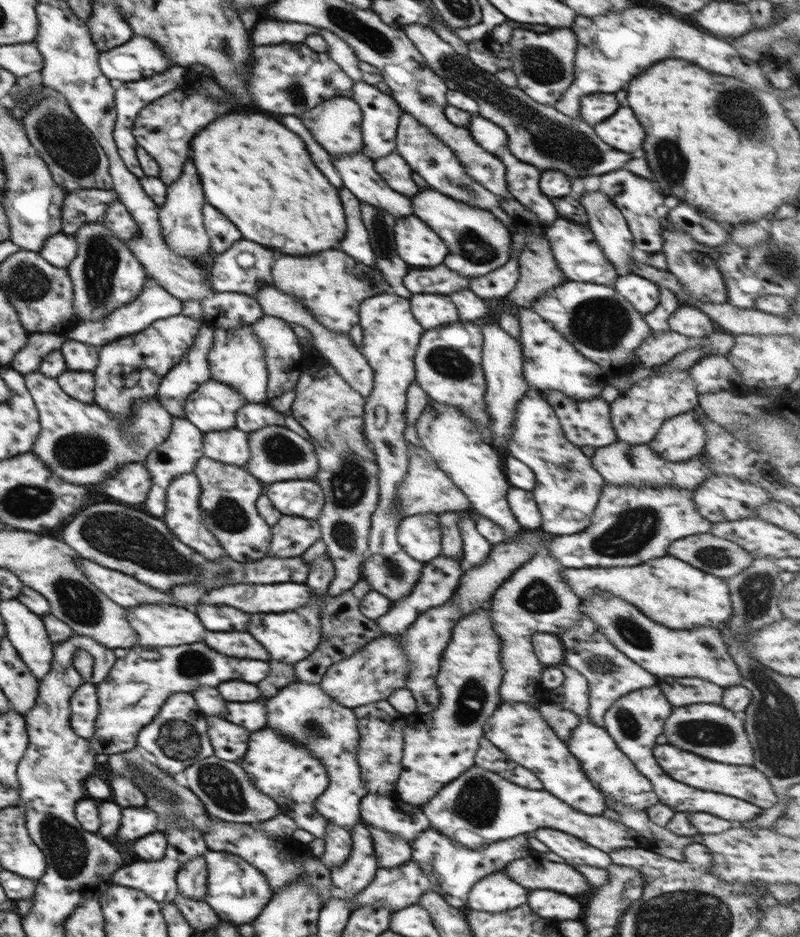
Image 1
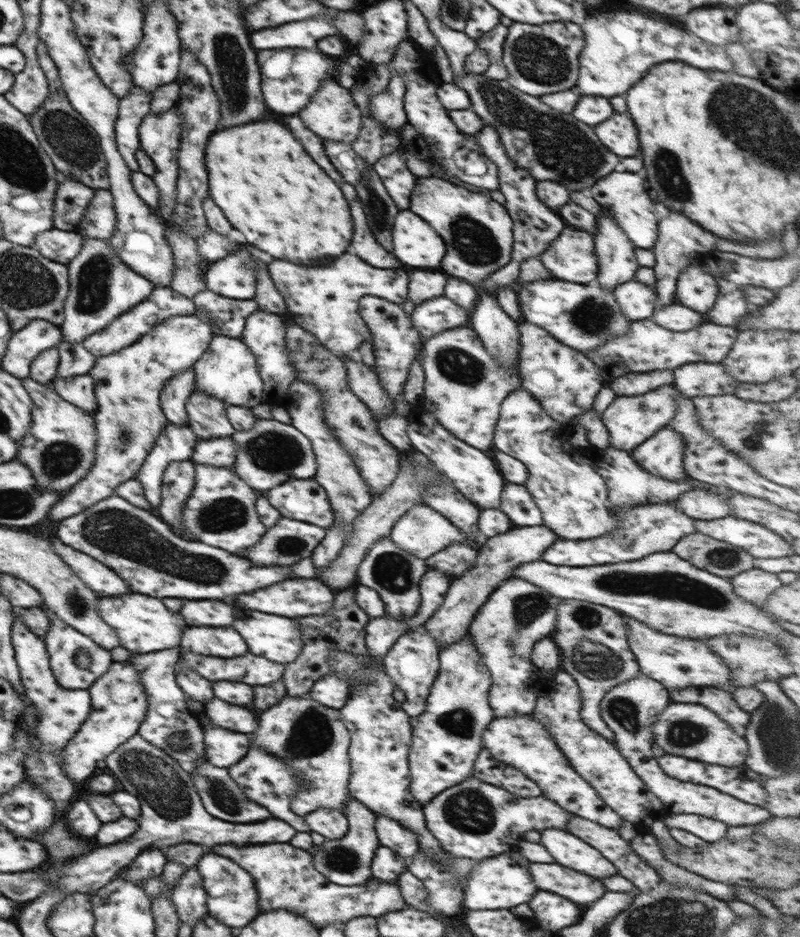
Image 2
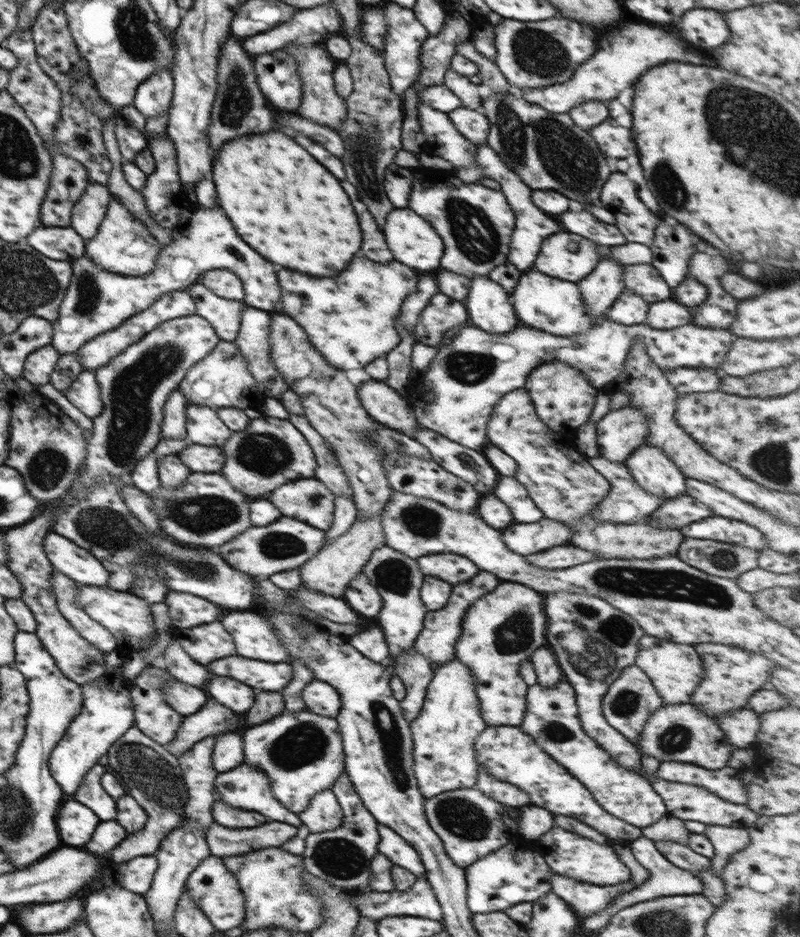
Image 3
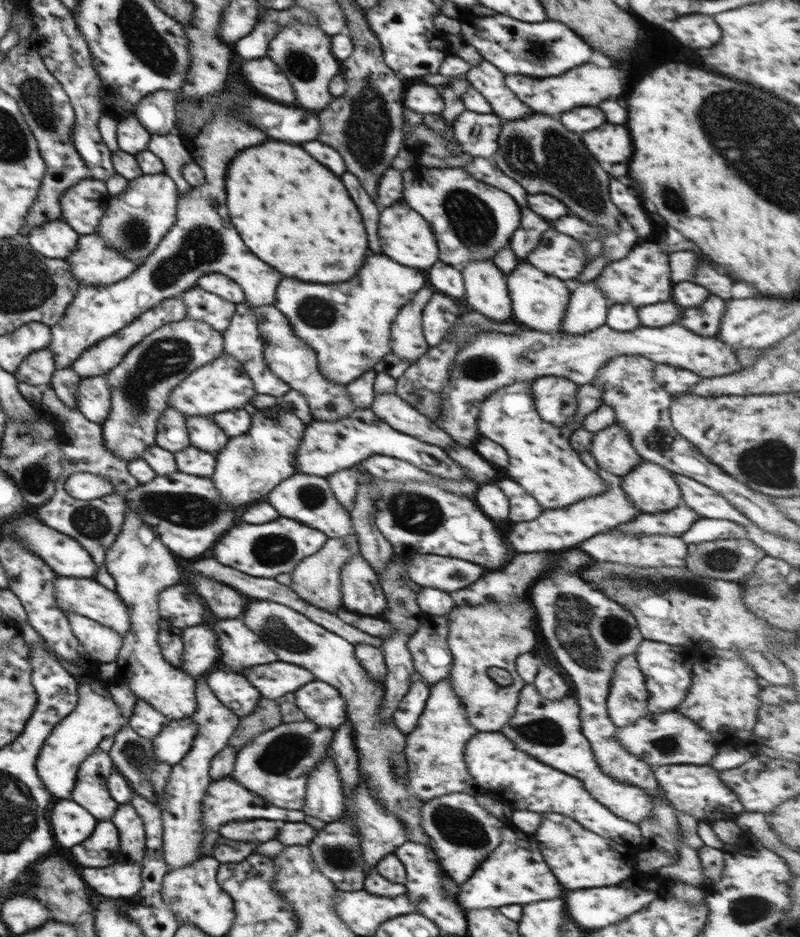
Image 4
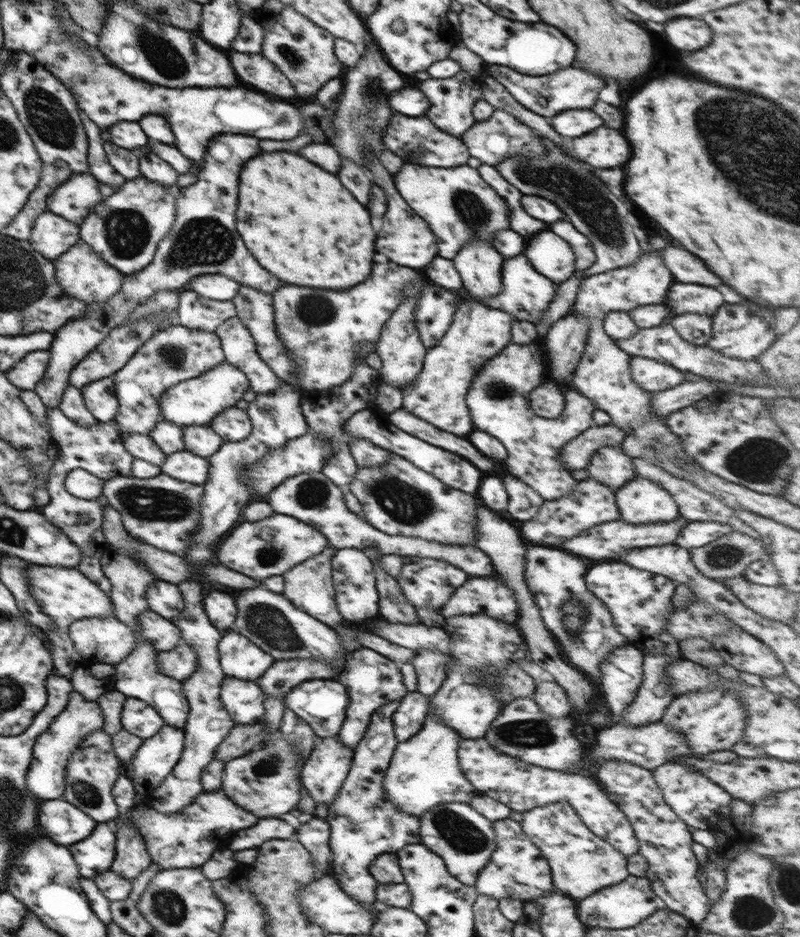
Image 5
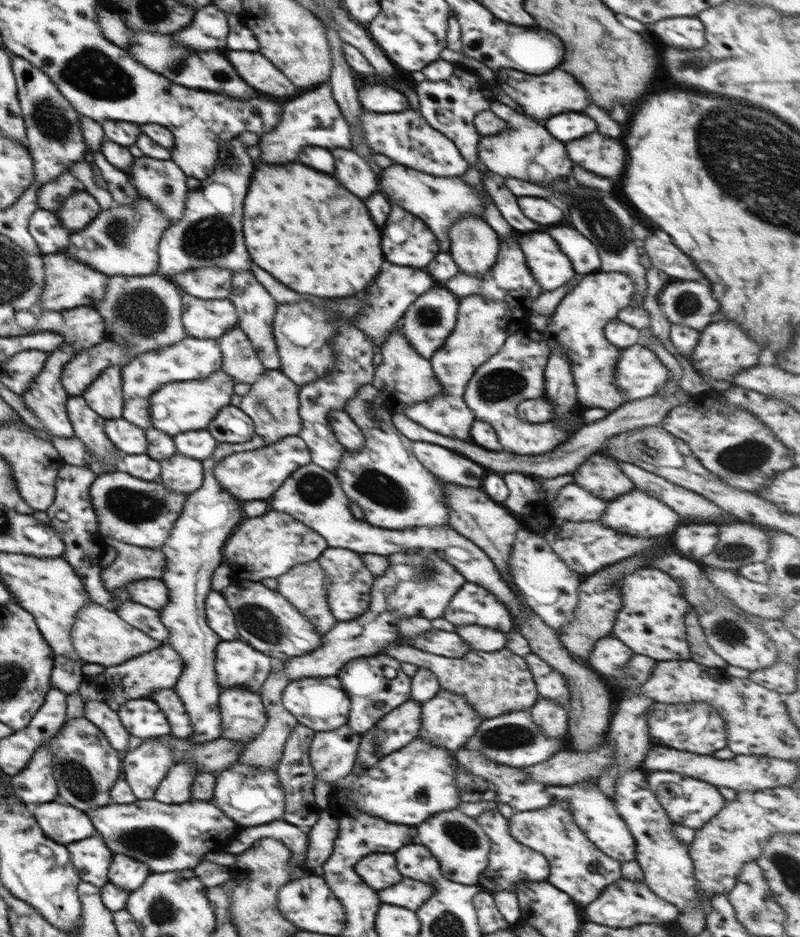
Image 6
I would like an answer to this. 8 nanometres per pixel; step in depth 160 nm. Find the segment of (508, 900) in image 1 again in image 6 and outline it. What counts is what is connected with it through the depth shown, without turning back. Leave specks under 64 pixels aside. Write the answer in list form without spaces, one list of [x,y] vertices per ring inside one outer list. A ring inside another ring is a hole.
[[[487,810],[475,818],[483,831],[491,840],[491,849],[488,855],[488,866],[479,876],[478,884],[486,887],[489,892],[501,890],[514,891],[516,885],[522,881],[546,881],[549,877],[548,859],[539,852],[516,842],[509,833],[509,821],[498,810]]]

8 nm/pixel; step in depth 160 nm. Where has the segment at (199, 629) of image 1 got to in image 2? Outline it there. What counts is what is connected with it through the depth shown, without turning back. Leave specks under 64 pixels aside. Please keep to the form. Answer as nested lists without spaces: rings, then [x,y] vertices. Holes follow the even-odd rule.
[[[130,592],[120,596],[104,597],[100,595],[99,615],[118,635],[119,646],[127,648],[132,654],[146,654],[180,645],[184,620],[180,614],[172,614],[164,606],[161,599],[145,594]]]

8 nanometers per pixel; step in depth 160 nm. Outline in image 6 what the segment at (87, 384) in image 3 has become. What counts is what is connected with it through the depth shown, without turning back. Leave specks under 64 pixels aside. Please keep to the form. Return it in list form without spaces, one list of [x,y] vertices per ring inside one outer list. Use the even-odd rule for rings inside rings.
[[[120,364],[105,368],[81,394],[86,404],[102,418],[117,419],[123,413]]]

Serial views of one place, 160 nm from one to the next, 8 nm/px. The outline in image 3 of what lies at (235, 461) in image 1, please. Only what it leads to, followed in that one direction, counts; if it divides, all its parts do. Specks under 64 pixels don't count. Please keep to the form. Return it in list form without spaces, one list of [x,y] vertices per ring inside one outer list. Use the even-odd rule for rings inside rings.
[[[190,444],[177,456],[194,472],[221,472],[225,461],[222,447]]]

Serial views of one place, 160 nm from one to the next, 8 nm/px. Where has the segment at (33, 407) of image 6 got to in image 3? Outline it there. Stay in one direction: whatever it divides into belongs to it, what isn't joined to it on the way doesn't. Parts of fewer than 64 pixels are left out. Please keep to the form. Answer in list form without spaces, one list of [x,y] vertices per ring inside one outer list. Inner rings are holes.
[[[232,35],[226,37],[220,56],[218,56],[218,68],[216,82],[218,82],[218,96],[212,108],[212,120],[208,128],[208,138],[210,138],[210,148],[214,152],[220,152],[222,144],[228,140],[234,140],[244,134],[260,134],[268,132],[274,126],[274,114],[268,108],[266,98],[262,96],[258,84],[256,84],[256,73],[252,66],[252,58],[244,52],[241,38]],[[196,204],[194,207],[183,210],[176,225],[170,229],[172,242],[170,244],[161,245],[155,267],[142,277],[129,277],[108,272],[101,266],[94,264],[87,256],[72,261],[72,278],[67,288],[67,295],[62,300],[59,308],[59,317],[52,323],[53,335],[51,345],[62,355],[76,353],[98,334],[104,334],[108,330],[120,326],[122,322],[128,320],[131,316],[146,310],[150,305],[156,303],[158,298],[168,292],[176,290],[188,289],[191,285],[198,282],[201,275],[205,272],[225,269],[233,272],[240,278],[245,292],[244,302],[246,305],[265,310],[268,313],[283,312],[280,307],[282,300],[281,288],[276,278],[276,270],[274,264],[264,260],[258,252],[254,252],[232,228],[230,220],[226,218],[226,214],[220,210],[220,206],[215,204],[213,207],[203,207]]]

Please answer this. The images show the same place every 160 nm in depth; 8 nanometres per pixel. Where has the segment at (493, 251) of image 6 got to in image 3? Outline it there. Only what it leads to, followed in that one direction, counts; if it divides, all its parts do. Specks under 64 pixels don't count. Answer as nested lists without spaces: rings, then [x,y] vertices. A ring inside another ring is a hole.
[[[475,276],[464,301],[474,326],[494,334],[504,334],[520,326],[510,304],[510,295],[488,276]]]

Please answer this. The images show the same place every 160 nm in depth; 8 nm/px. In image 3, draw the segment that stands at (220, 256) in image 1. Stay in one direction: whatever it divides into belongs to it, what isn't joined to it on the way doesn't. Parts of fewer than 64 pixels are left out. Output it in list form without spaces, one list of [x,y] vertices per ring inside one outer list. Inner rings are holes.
[[[217,269],[205,272],[198,282],[202,283],[216,296],[227,300],[244,301],[245,292],[242,281],[229,270]]]

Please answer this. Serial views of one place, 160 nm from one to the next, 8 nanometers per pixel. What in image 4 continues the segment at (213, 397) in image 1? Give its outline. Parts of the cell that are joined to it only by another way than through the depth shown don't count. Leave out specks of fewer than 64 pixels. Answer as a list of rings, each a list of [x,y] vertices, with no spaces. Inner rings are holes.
[[[212,415],[187,417],[192,446],[216,454],[229,441],[229,436],[215,423]]]

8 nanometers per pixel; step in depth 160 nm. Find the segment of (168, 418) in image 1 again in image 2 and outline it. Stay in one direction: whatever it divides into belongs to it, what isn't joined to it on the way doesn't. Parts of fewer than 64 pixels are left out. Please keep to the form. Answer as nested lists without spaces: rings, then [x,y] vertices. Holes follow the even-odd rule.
[[[29,376],[21,379],[23,387],[31,396],[33,405],[31,408],[31,427],[27,435],[22,437],[19,452],[16,453],[15,460],[19,460],[24,466],[27,466],[36,479],[37,486],[42,489],[56,490],[65,493],[84,478],[91,469],[96,458],[96,429],[94,414],[89,414],[85,410],[70,404],[67,400],[50,388],[47,384],[40,384],[32,380]]]

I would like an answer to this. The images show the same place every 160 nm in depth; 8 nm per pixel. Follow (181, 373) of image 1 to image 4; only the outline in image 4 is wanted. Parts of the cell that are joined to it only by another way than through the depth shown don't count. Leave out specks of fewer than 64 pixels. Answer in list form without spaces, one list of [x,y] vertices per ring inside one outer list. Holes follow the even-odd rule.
[[[167,407],[157,424],[155,444],[170,452],[178,452],[190,445],[187,417],[175,408]]]

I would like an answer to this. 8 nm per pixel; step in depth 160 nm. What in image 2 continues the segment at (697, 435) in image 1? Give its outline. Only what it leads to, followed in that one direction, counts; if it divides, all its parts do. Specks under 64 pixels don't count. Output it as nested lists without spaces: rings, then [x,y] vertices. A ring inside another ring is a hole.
[[[666,426],[631,451],[633,459],[646,471],[664,480],[684,480],[685,440],[683,434]]]

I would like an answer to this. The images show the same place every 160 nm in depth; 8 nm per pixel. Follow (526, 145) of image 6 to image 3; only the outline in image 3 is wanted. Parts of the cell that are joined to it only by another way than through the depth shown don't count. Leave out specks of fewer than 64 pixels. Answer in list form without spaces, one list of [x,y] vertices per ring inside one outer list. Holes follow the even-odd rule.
[[[460,107],[447,114],[454,123],[457,131],[477,146],[487,144],[487,138],[491,129],[491,122],[486,115],[477,111]]]

